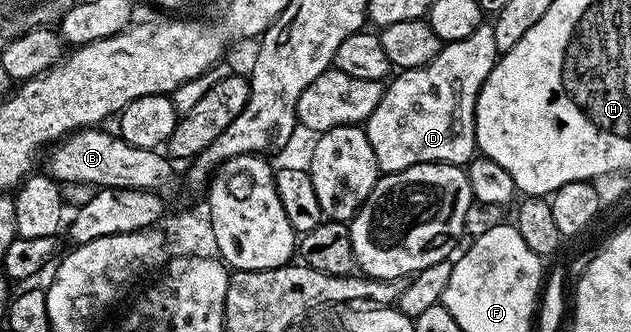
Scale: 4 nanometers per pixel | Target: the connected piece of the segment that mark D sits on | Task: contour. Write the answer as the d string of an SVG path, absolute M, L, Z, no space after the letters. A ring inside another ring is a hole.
M483 21L472 33L472 37L445 44L442 51L436 53L432 61L428 61L428 65L411 71L398 71L383 90L380 105L372 109L370 118L364 124L368 141L372 141L372 153L376 153L379 172L403 171L417 163L469 164L476 155L474 130L480 89L499 58L494 28L489 22Z

